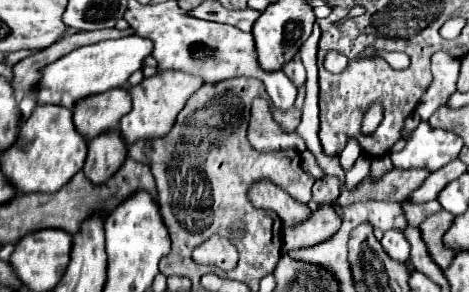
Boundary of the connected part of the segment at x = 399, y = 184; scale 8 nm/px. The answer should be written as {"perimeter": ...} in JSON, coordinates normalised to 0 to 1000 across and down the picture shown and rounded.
{"perimeter":[[[836,579],[810,620],[802,620],[802,627],[789,620],[789,606],[780,606],[755,654],[729,647],[729,661],[725,661],[716,695],[721,702],[746,702],[755,688],[844,688],[844,695],[861,695],[908,620],[913,599],[917,599],[913,579]]]}

